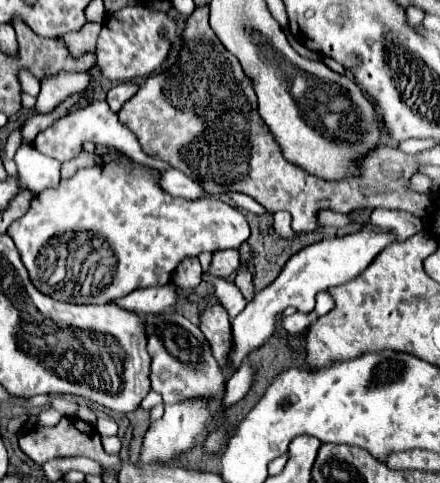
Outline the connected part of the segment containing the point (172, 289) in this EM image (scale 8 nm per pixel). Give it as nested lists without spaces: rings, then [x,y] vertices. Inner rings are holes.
[[[168,284],[164,288],[142,288],[132,294],[114,300],[120,308],[136,314],[160,314],[164,310],[174,310],[176,306],[176,286]]]

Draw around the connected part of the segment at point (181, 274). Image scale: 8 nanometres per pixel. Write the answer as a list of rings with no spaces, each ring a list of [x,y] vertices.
[[[186,258],[174,272],[172,282],[182,290],[192,290],[202,282],[202,266],[198,258]]]

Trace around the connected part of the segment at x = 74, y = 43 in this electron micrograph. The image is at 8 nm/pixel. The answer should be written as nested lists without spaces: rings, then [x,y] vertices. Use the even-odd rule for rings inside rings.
[[[88,22],[80,32],[72,32],[62,36],[62,40],[68,44],[72,56],[80,56],[84,52],[94,52],[96,50],[96,40],[100,34],[100,24]]]

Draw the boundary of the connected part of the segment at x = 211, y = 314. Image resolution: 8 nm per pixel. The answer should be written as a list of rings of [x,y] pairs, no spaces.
[[[220,304],[208,306],[198,318],[198,326],[204,332],[204,336],[208,338],[216,362],[224,364],[224,360],[226,360],[224,356],[230,352],[228,346],[232,344],[230,318],[228,318],[224,306],[220,306]]]

